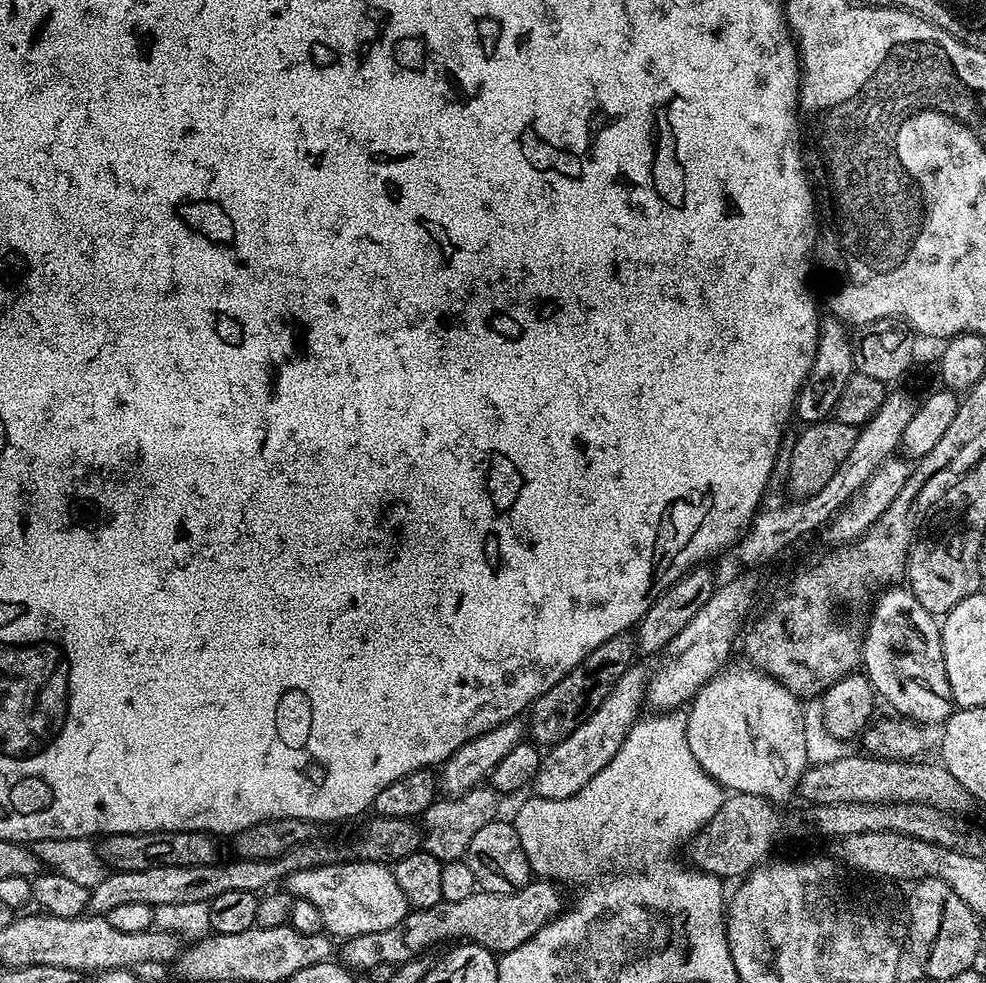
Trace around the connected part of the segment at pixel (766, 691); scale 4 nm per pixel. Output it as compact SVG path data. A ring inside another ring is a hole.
M725 667L707 680L701 686L700 693L690 702L686 712L690 754L694 754L704 773L729 793L749 792L755 796L763 796L777 806L783 805L783 800L797 795L804 769L809 767L804 756L804 710L801 701L794 694L790 694L786 686L782 686L774 677L766 675L759 668L732 667Z

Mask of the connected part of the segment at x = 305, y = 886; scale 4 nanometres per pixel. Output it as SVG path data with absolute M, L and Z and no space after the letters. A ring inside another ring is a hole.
M369 860L298 870L293 876L287 877L286 888L295 899L305 900L310 902L310 906L315 906L323 931L336 938L361 936L374 930L390 930L394 922L402 922L404 915L410 911L408 899L402 890L398 890L392 868Z

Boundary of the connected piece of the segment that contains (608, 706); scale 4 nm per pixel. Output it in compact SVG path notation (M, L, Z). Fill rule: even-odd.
M636 671L625 672L624 677L617 682L612 693L606 698L606 702L602 702L598 710L587 716L574 730L574 734L570 734L570 738L558 742L543 753L534 781L535 795L547 800L570 798L578 794L578 790L582 790L582 786L586 786L586 782L590 782L590 778L598 774L598 770L606 767L610 758L614 758L614 754L618 754L629 730L641 715L640 704L642 708L646 700L646 676Z

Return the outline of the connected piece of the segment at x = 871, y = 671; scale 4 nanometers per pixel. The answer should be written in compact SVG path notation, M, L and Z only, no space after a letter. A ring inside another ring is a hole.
M892 586L887 590L879 593L880 601L876 604L876 613L872 616L872 621L867 621L866 635L864 638L864 647L862 649L862 668L869 680L872 682L872 687L876 690L876 695L881 701L884 700L893 708L895 715L900 718L907 718L921 726L927 724L936 724L936 726L943 725L944 721L952 715L954 705L952 702L952 695L950 694L950 684L946 678L946 670L944 669L944 659L942 658L942 644L940 642L940 624L937 617L931 616L924 607L917 600L912 597L911 591L904 586Z

